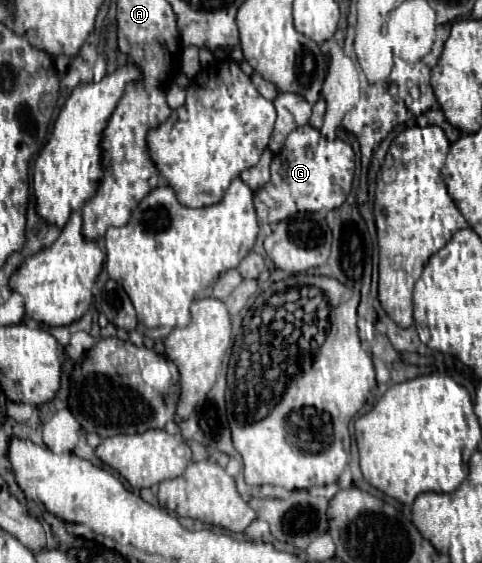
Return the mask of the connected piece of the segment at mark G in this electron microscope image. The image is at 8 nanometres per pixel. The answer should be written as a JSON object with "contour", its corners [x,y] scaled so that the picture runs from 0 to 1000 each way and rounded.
{"contour":[[[645,222],[608,233],[587,265],[562,286],[562,321],[527,343],[535,391],[566,400],[600,382],[612,382],[616,375],[687,375],[707,368],[732,329],[732,275],[737,272],[720,250],[683,250]]]}

